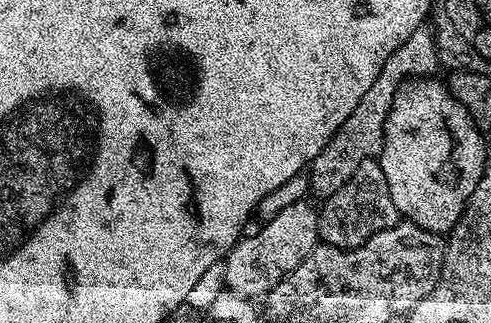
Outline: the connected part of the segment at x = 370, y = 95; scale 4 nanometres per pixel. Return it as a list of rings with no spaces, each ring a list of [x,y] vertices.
[[[423,25],[385,60],[376,82],[368,87],[360,103],[356,105],[355,111],[352,111],[348,119],[341,124],[336,135],[329,140],[316,159],[310,162],[306,173],[311,194],[318,196],[318,199],[332,196],[351,179],[361,162],[377,158],[382,152],[383,131],[386,129],[387,116],[394,105],[394,99],[401,90],[400,84],[410,77],[414,78],[408,80],[433,76],[435,74],[433,72],[439,67],[438,47],[433,28]]]

